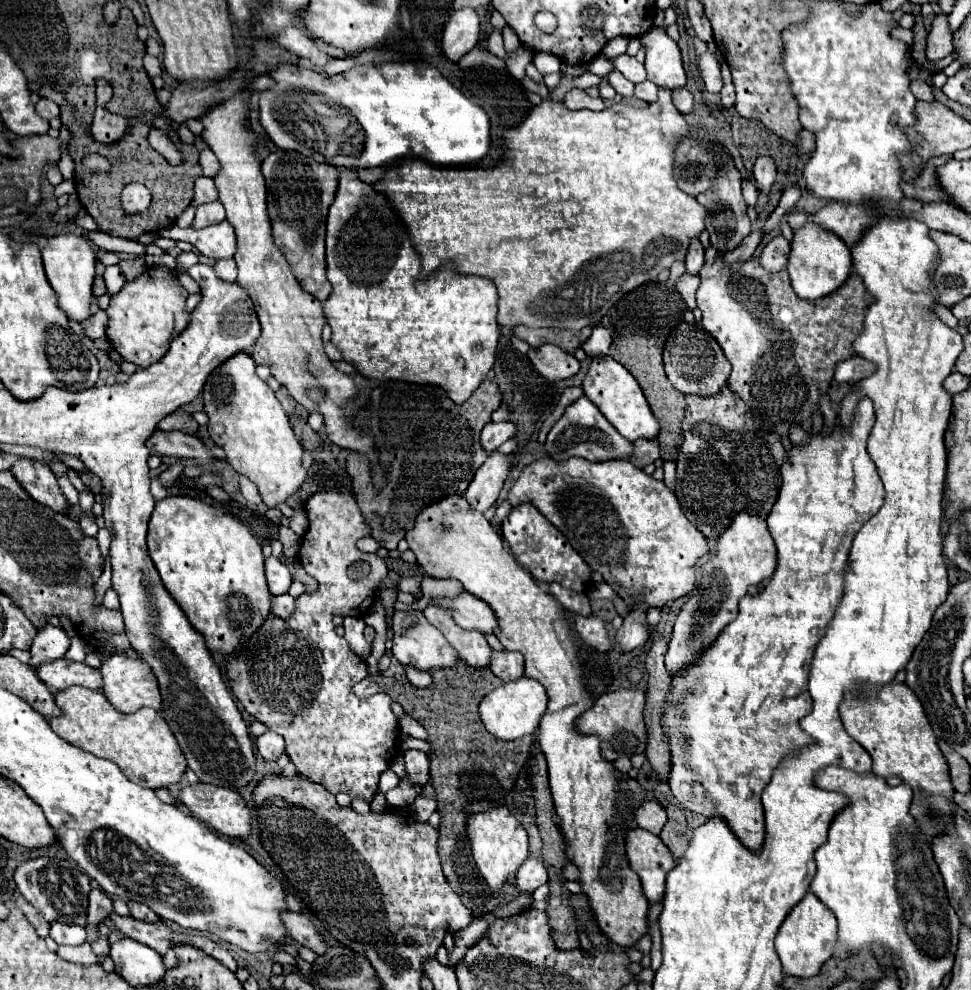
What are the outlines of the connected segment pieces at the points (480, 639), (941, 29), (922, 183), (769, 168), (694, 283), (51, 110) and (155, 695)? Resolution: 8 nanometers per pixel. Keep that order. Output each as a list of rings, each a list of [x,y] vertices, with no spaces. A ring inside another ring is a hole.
[[[430,604],[426,606],[424,610],[424,616],[428,618],[430,624],[434,624],[448,640],[450,644],[456,648],[456,652],[460,654],[460,658],[470,664],[470,666],[488,666],[490,664],[490,656],[492,656],[492,650],[484,638],[482,632],[478,630],[464,630],[460,628],[450,612],[444,612],[442,608]]]
[[[940,12],[934,18],[932,30],[928,34],[928,46],[926,46],[926,58],[936,62],[942,60],[944,56],[952,54],[954,46],[952,46],[952,30],[948,24],[948,14]]]
[[[941,155],[931,158],[925,165],[919,177],[913,183],[901,182],[904,196],[923,202],[948,202],[954,204],[948,194],[940,188],[936,176],[936,168],[946,163],[952,155]]]
[[[758,156],[756,162],[754,162],[754,178],[760,186],[762,192],[770,192],[774,180],[776,180],[776,164],[774,164],[774,158],[772,156]]]
[[[686,272],[682,278],[676,280],[676,290],[682,294],[682,298],[684,298],[684,302],[688,304],[690,310],[694,310],[697,307],[695,294],[698,284],[700,284],[698,276],[692,276],[692,274],[688,274],[688,272]]]
[[[40,98],[40,102],[36,104],[36,114],[38,114],[40,118],[44,118],[44,120],[56,118],[58,112],[60,112],[60,110],[58,110],[58,104],[52,102],[52,100],[48,100],[48,98]]]
[[[114,654],[106,662],[102,662],[100,674],[104,678],[104,688],[102,688],[104,696],[122,714],[134,714],[136,710],[140,710],[144,706],[154,708],[154,710],[162,708],[162,696],[160,696],[160,688],[158,688],[158,680],[156,680],[152,668],[142,658],[134,660],[134,658],[128,658],[124,654]]]

